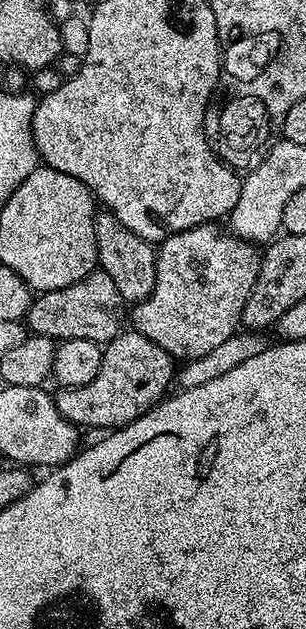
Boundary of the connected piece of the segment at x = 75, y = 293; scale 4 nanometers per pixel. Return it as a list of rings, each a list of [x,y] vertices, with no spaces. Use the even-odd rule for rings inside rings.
[[[97,269],[86,273],[82,281],[66,285],[66,289],[39,292],[28,310],[26,326],[31,334],[45,335],[57,341],[81,339],[103,345],[120,334],[123,319],[125,322],[126,304],[123,297],[114,286],[110,273]]]

